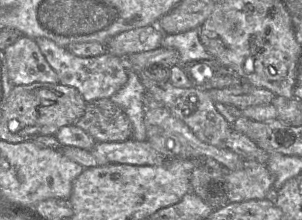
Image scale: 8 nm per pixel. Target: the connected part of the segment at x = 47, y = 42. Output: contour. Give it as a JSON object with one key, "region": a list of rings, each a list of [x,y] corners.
{"region":[[[39,37],[34,40],[49,65],[57,73],[59,83],[74,87],[87,103],[98,99],[110,98],[128,81],[129,70],[126,67],[125,60],[121,57],[107,52],[94,57],[78,57],[66,47],[59,46],[48,38]]]}

